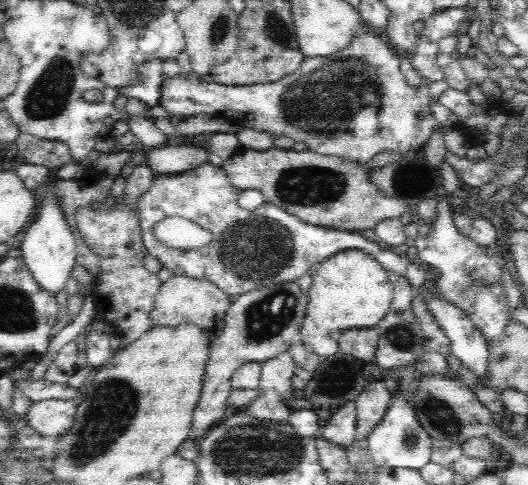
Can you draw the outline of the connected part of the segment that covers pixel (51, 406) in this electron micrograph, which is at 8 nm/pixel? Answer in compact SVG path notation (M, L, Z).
M42 399L34 401L24 414L26 423L41 436L60 439L74 421L77 400Z

